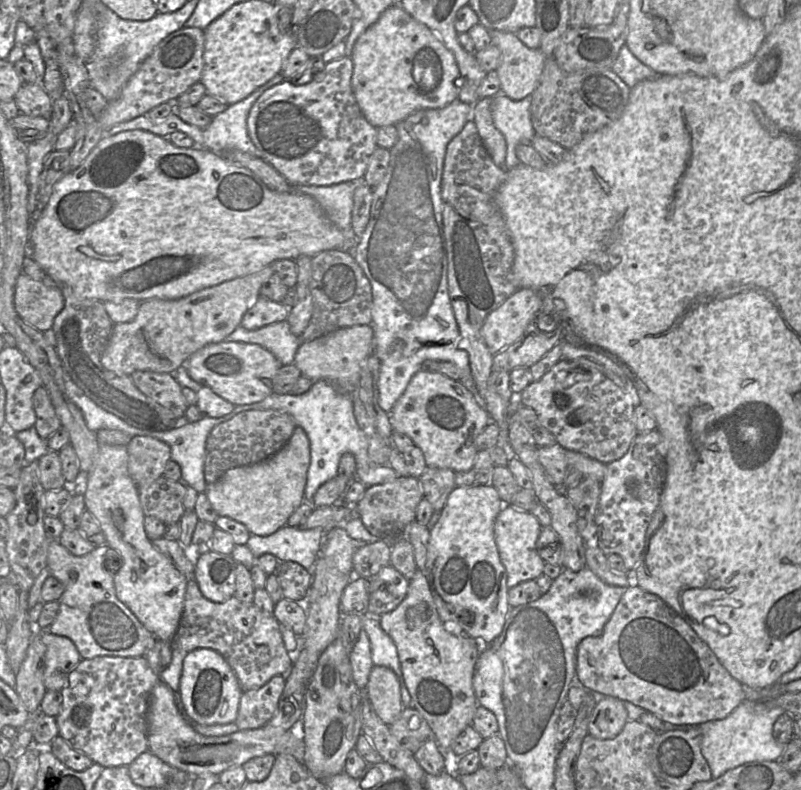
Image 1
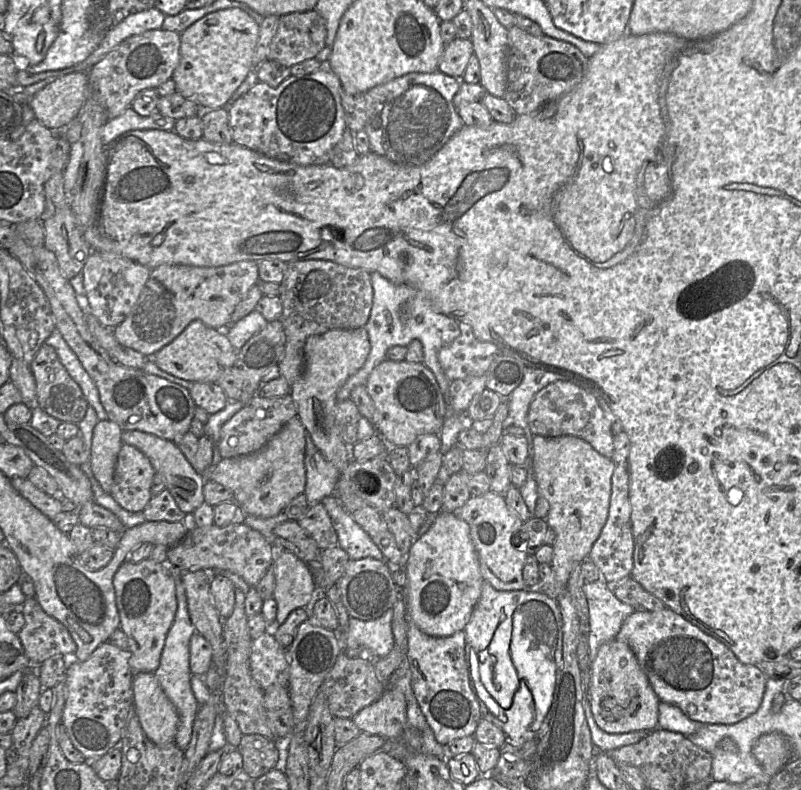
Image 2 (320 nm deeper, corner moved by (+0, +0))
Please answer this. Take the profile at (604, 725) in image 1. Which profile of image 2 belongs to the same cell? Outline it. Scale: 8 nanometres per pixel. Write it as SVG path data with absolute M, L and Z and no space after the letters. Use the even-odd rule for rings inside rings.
M613 639L603 644L590 667L590 705L596 724L607 733L658 728L660 700L629 645Z

